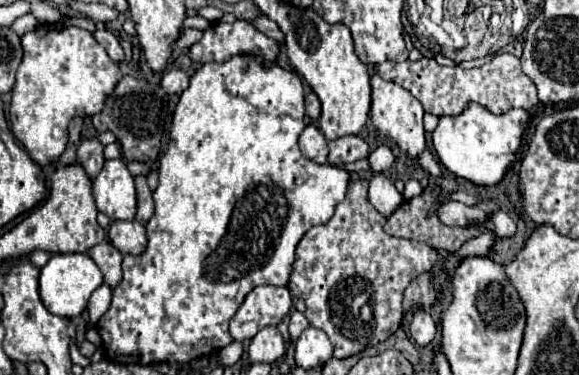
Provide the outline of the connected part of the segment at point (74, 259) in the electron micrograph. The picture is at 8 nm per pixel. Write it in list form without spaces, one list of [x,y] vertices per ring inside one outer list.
[[[57,253],[47,261],[39,277],[39,293],[43,305],[53,315],[69,319],[81,315],[87,309],[89,297],[99,285],[103,285],[103,273],[87,253]]]

